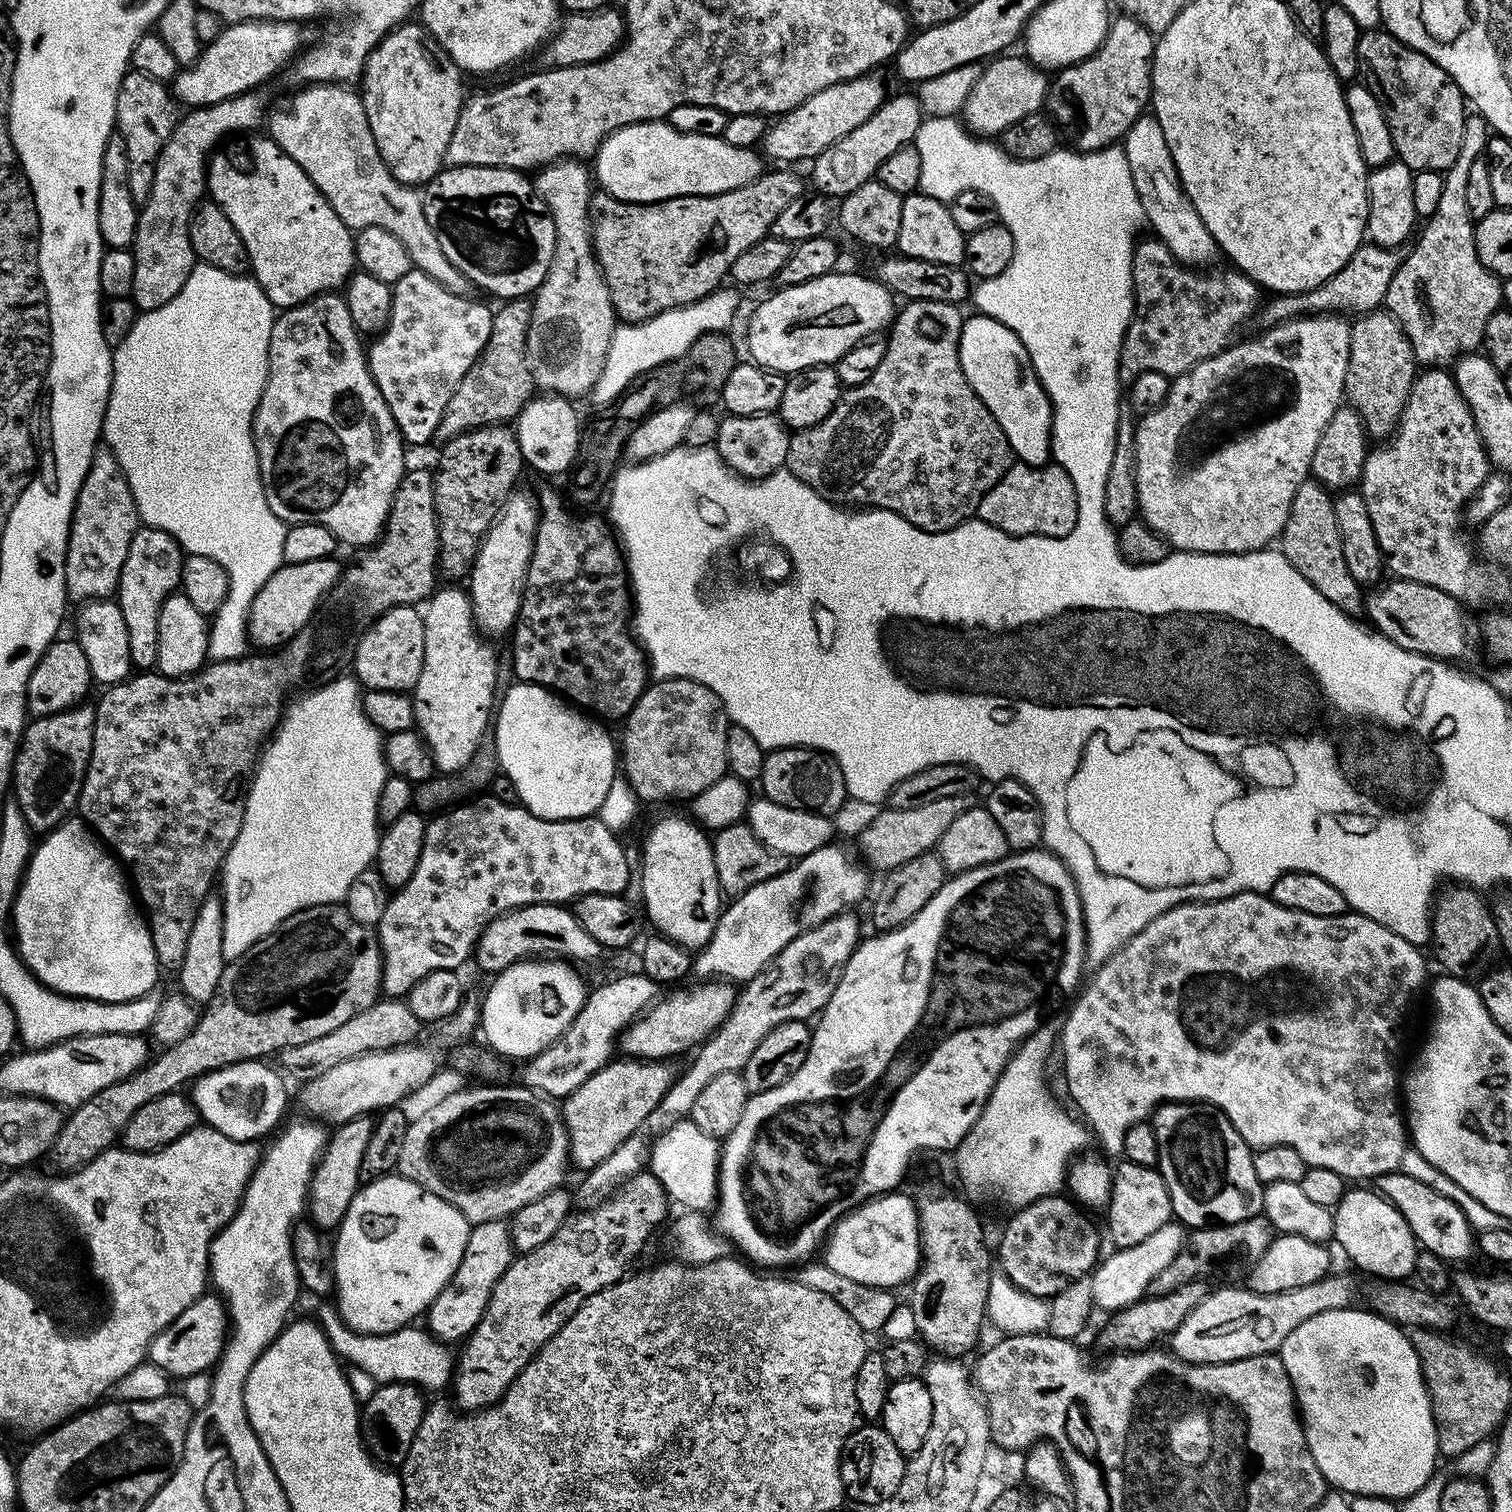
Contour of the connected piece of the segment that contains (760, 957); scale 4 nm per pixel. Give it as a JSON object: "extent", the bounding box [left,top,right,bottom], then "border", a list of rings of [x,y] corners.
{"extent":[695,843,869,982],"border":[[[830,843],[801,856],[782,874],[735,897],[732,905],[721,911],[708,945],[695,953],[695,975],[725,982],[753,980],[798,934],[856,906],[852,904],[858,903],[868,888],[869,873],[836,847]]]}

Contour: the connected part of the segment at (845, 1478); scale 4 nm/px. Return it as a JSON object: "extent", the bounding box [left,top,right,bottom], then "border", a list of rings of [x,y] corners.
{"extent":[840,1422,908,1505],"border":[[[876,1422],[861,1423],[846,1439],[842,1442],[840,1451],[840,1477],[844,1487],[845,1497],[856,1504],[880,1504],[883,1505],[902,1486],[902,1478],[906,1474],[908,1460],[898,1446],[894,1446],[894,1441],[890,1439],[890,1434]]]}

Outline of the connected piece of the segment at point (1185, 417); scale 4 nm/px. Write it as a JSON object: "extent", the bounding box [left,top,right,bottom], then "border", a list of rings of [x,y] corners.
{"extent":[1136,314,1351,554],"border":[[[1317,314],[1287,320],[1277,328],[1261,331],[1257,340],[1245,344],[1233,343],[1216,356],[1203,360],[1186,374],[1175,377],[1169,386],[1169,394],[1152,412],[1145,412],[1136,425],[1136,481],[1138,482],[1139,519],[1147,522],[1173,549],[1181,552],[1205,554],[1239,554],[1264,550],[1279,537],[1290,514],[1290,502],[1294,502],[1294,490],[1309,479],[1314,458],[1314,446],[1322,438],[1322,430],[1334,418],[1334,410],[1342,407],[1345,399],[1344,383],[1346,366],[1350,358],[1351,323],[1340,314]]]}

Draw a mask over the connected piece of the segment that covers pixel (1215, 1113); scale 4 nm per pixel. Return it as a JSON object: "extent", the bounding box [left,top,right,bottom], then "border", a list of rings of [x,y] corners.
{"extent":[1150,1100,1265,1230],"border":[[[1170,1100],[1152,1113],[1150,1123],[1158,1138],[1156,1168],[1170,1190],[1172,1215],[1181,1225],[1195,1230],[1263,1213],[1265,1185],[1256,1173],[1253,1149],[1223,1110],[1203,1102]]]}

